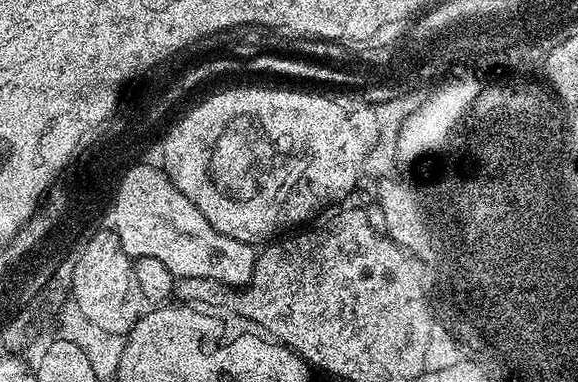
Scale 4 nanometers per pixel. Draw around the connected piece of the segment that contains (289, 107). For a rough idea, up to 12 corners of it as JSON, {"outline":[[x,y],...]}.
{"outline":[[228,87],[160,147],[253,245],[362,179],[368,105]]}

